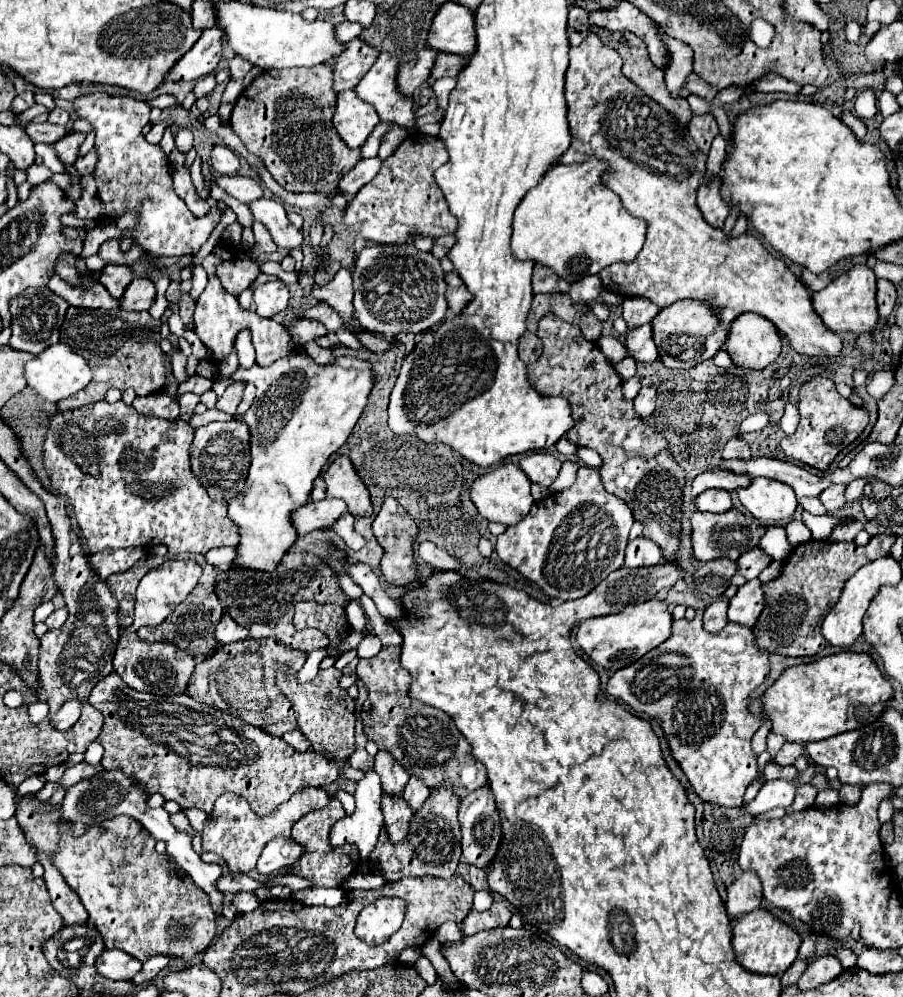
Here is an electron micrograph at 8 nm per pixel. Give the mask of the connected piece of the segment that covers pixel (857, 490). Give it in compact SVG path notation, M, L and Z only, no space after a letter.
M857 479L857 481L851 481L845 489L845 501L851 503L855 499L859 499L863 495L863 487L869 483L869 479Z

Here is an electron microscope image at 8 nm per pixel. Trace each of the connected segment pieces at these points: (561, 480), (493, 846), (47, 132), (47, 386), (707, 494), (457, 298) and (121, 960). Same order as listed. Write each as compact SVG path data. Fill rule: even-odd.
M572 461L562 463L557 479L548 488L550 493L558 493L569 488L576 481L579 465Z
M487 785L469 793L461 801L459 823L463 833L463 857L479 869L489 867L489 859L493 859L501 839L501 819Z
M29 123L25 133L33 139L33 143L55 143L57 139L61 139L67 129L59 127L59 125L51 125L51 123Z
M55 343L51 347L47 347L45 351L41 351L39 355L35 355L35 359L31 359L25 365L25 381L27 385L41 395L47 401L61 401L73 393L77 393L81 387L85 387L91 379L91 371L89 365L85 363L85 359L81 355L77 355L69 345L65 343Z
M707 489L699 497L695 497L697 511L709 511L709 513L725 513L731 509L731 497L727 491L721 489Z
M455 271L445 273L445 283L447 283L447 291L445 291L445 299L449 305L447 317L451 319L453 315L461 313L461 307L465 303L469 303L469 291L465 291L465 285L461 285L461 279Z
M105 949L97 957L95 967L97 967L97 971L103 977L109 977L109 979L131 979L141 969L141 961L133 959L129 953L119 951L119 949Z

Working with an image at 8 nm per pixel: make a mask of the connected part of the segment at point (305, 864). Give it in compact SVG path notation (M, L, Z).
M331 799L331 803L325 809L313 811L313 813L307 813L305 817L301 817L293 825L293 835L291 837L293 837L293 841L303 845L305 849L303 849L303 855L293 865L289 865L285 871L311 881L311 887L341 887L341 883L345 879L349 879L351 873L357 869L357 859L359 859L357 845L333 847L329 843L331 827L343 817L345 817L345 809L337 799Z

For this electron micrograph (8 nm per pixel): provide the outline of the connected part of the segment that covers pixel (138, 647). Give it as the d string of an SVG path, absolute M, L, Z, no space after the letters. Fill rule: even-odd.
M123 629L113 657L113 669L129 687L137 691L155 695L179 695L185 691L187 681L193 675L195 659L191 655L183 655L183 651L177 651L177 647L171 643L141 643L133 629Z

